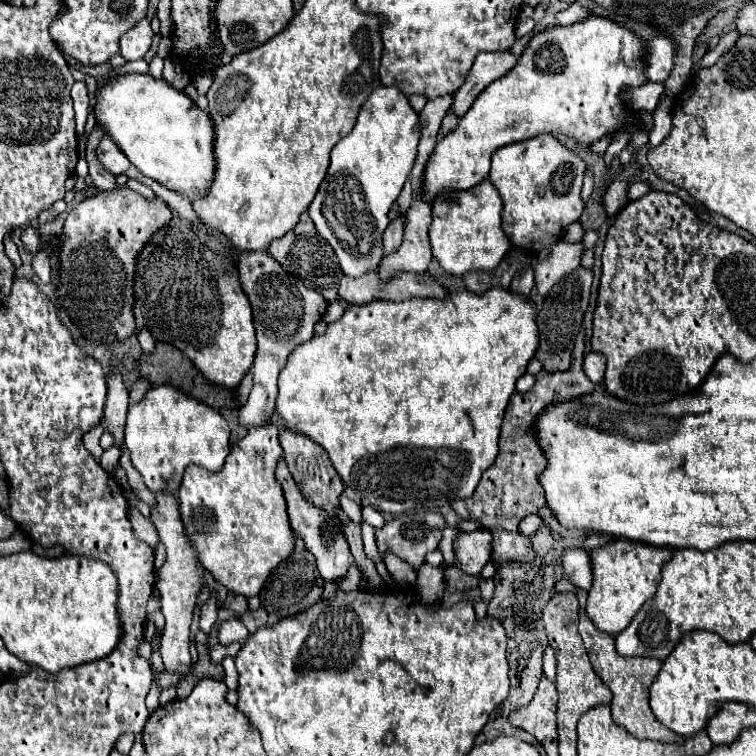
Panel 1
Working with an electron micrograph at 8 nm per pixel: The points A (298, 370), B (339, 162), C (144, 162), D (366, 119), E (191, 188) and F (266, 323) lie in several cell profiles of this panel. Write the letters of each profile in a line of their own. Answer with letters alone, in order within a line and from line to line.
A
B D
C E
F

